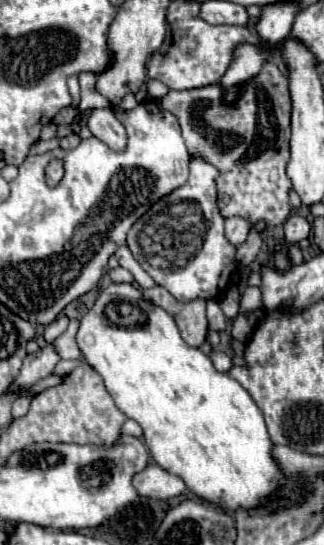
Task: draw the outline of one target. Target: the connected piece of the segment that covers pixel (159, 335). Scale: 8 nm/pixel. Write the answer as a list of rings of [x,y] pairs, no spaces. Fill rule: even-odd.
[[[111,283],[105,291],[101,291],[95,305],[81,319],[75,341],[85,357],[85,363],[89,363],[103,377],[105,387],[119,411],[141,425],[145,443],[155,463],[159,463],[165,471],[183,477],[187,487],[197,497],[223,507],[227,513],[233,513],[237,507],[249,509],[259,505],[281,485],[281,469],[271,455],[273,443],[269,439],[263,413],[251,395],[229,375],[219,373],[207,355],[195,347],[189,347],[183,341],[175,319],[165,309],[147,301],[137,287],[127,283]],[[123,305],[133,305],[135,309],[129,311],[143,313],[145,321],[125,325],[125,317],[119,311]]]

